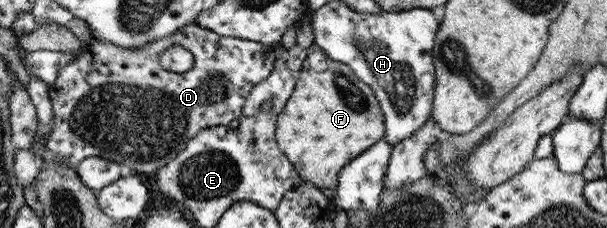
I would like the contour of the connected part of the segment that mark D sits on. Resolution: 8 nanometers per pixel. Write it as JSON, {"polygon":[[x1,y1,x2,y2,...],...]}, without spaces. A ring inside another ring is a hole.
{"polygon":[[191,24,139,48,123,48,113,42,92,40,89,51,65,65,55,83,49,86,54,108,53,130,47,143,49,154,71,167,76,167,89,157,99,156,126,165,132,173,149,175,158,172,200,132,219,125,234,124,243,113,252,89,268,79,275,71,277,59,286,51,281,45,270,46,245,38,225,37,214,30],[173,45,183,45,194,55,190,70,176,73,161,67,160,53]]}

